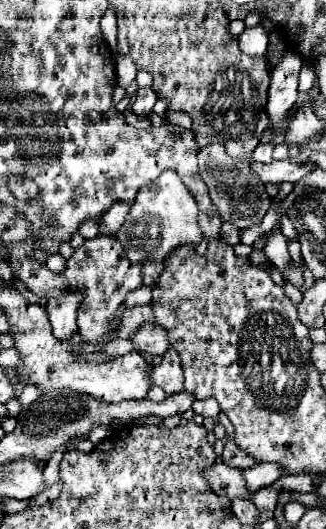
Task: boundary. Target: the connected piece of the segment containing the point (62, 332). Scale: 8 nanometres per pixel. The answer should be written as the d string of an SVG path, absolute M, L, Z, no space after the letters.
M66 294L62 298L50 298L46 312L58 340L68 340L76 332L76 312L82 302L80 294Z

